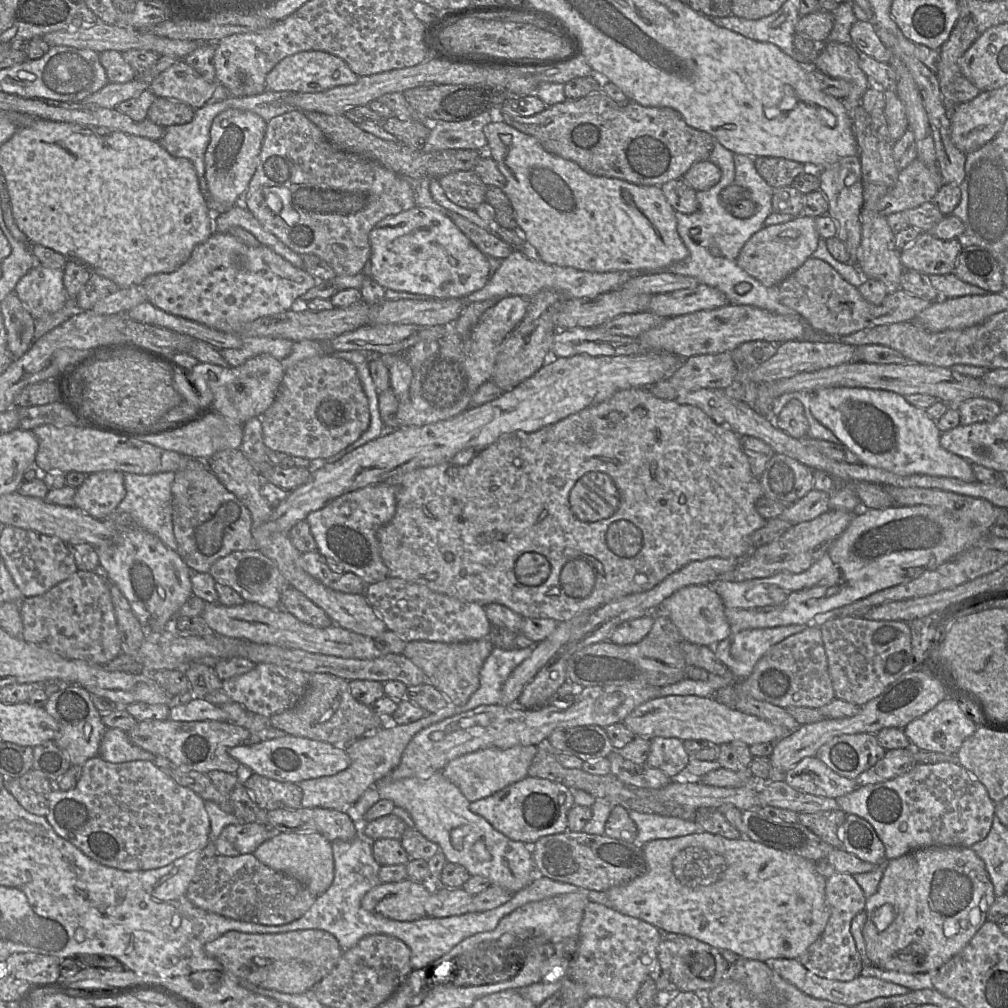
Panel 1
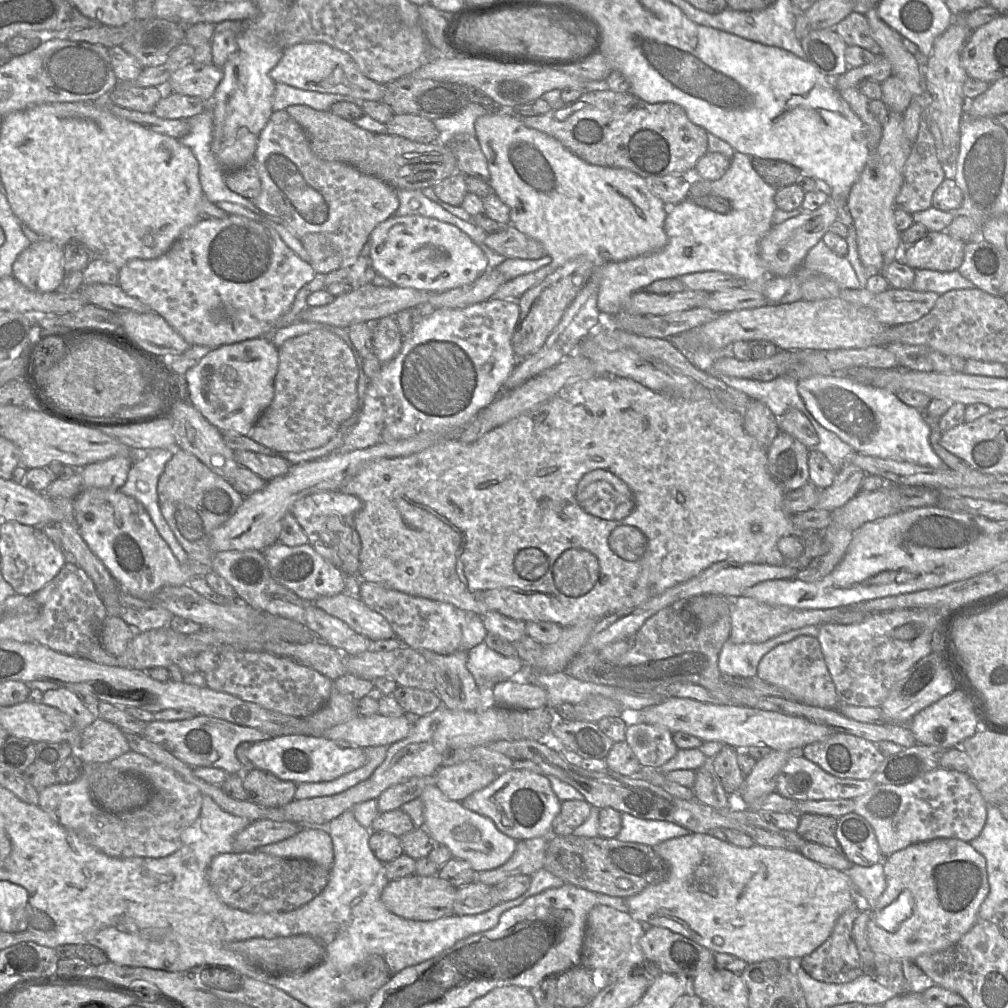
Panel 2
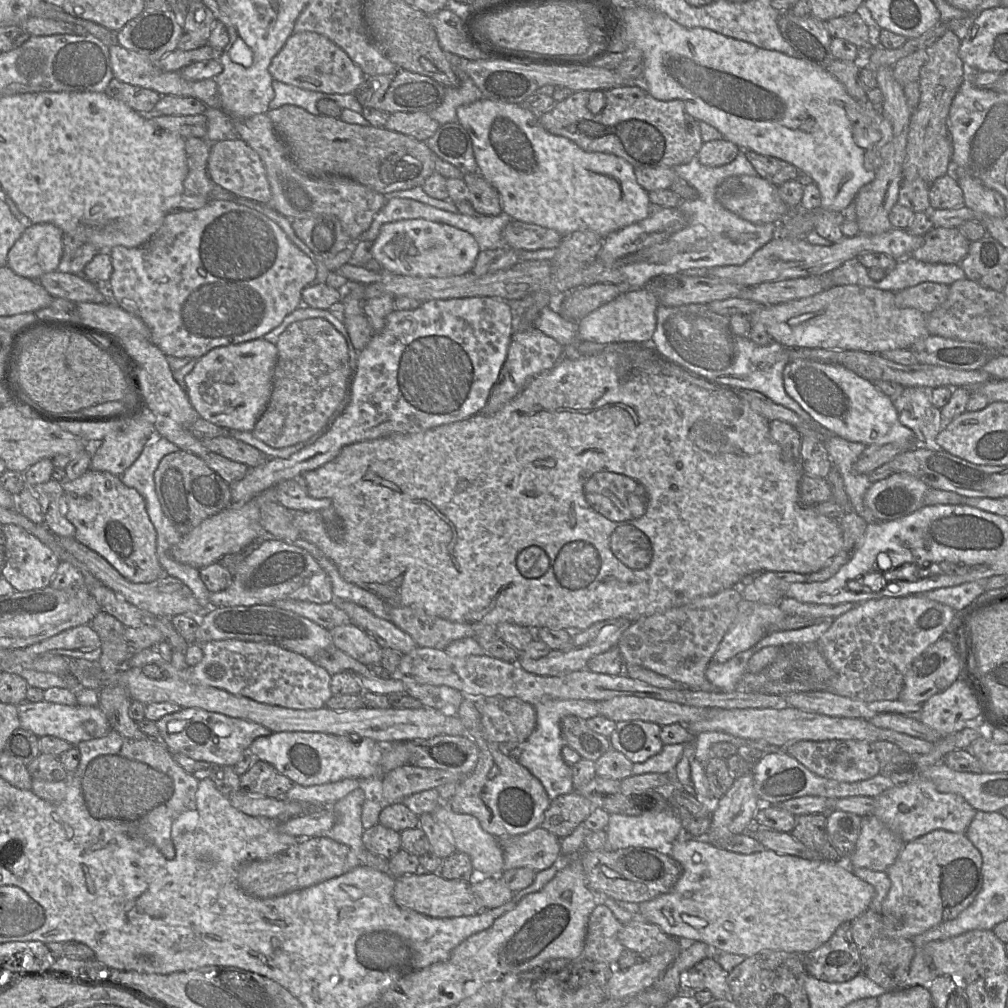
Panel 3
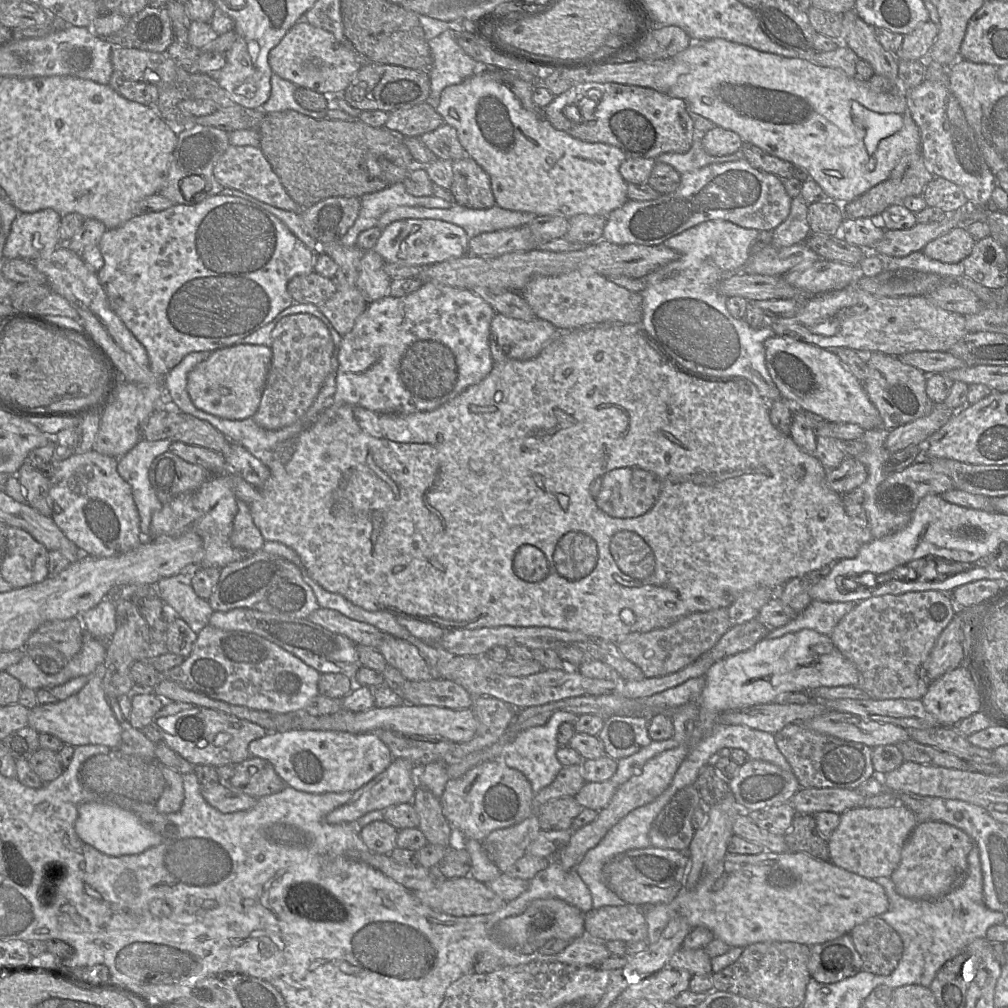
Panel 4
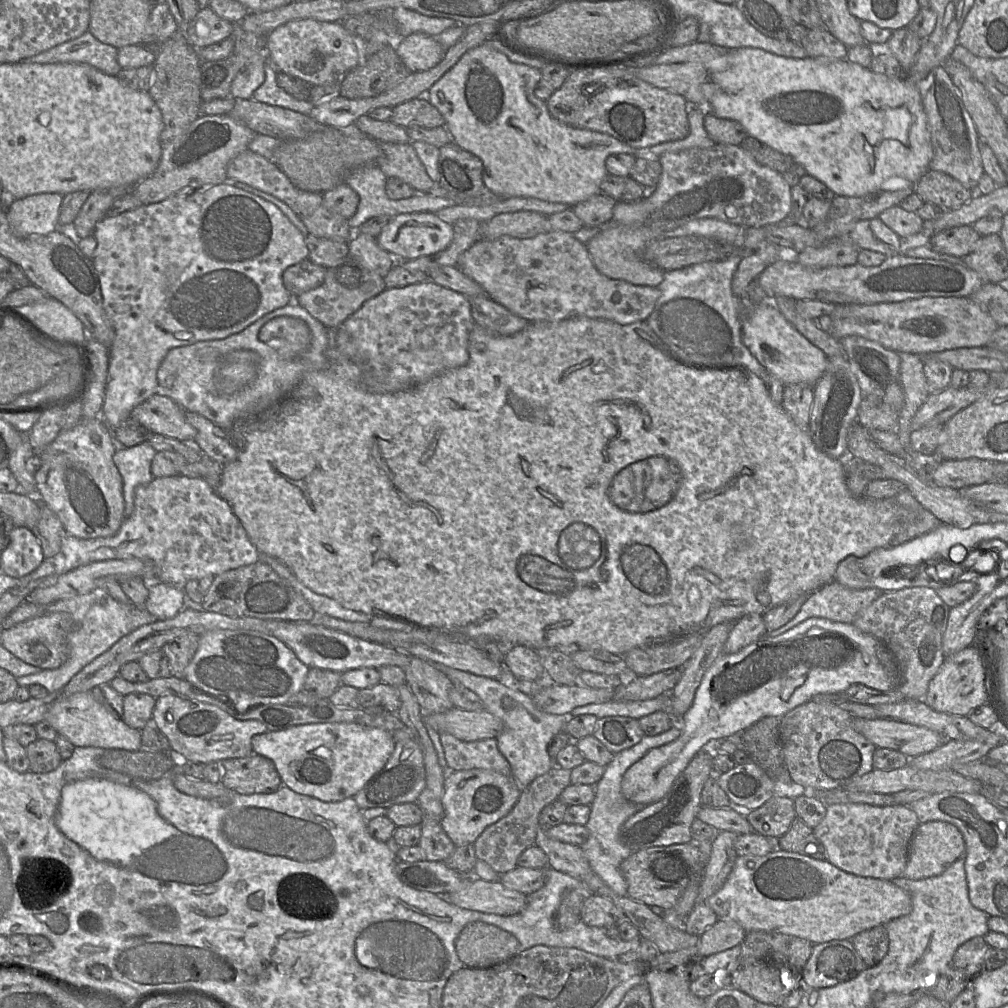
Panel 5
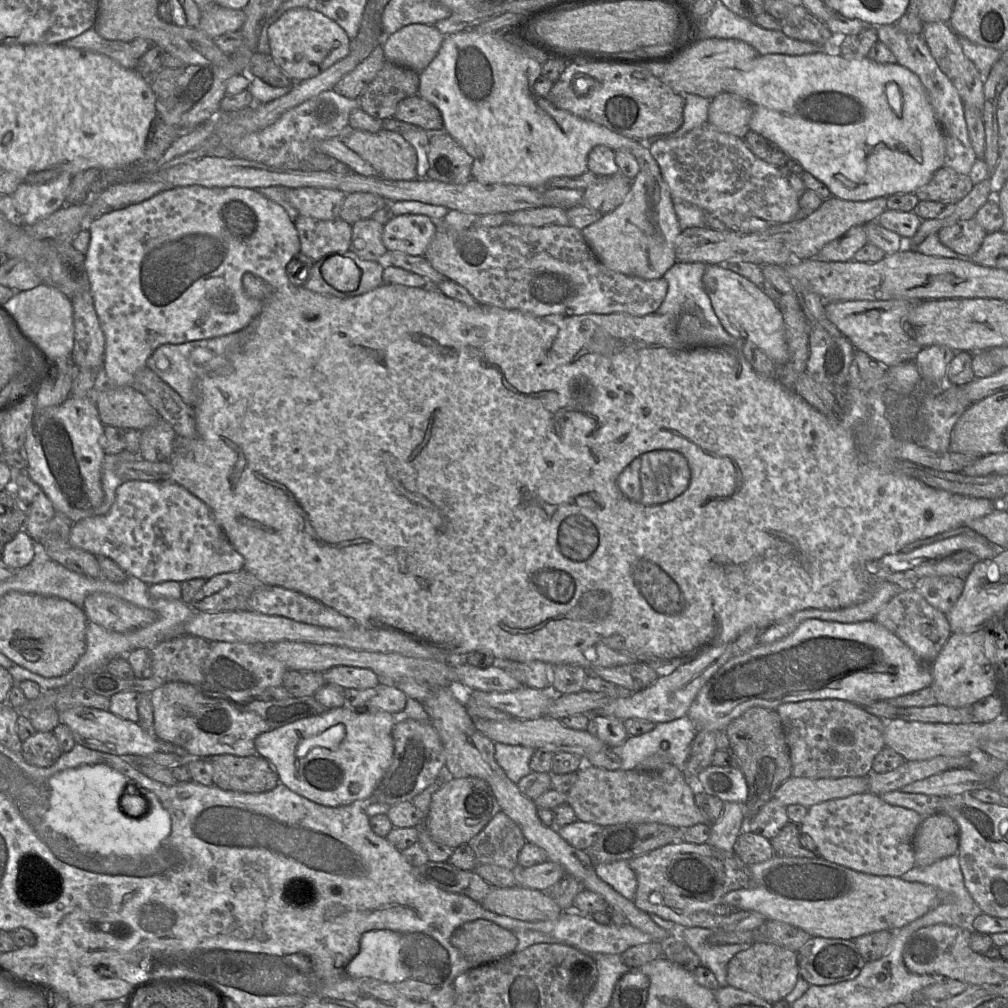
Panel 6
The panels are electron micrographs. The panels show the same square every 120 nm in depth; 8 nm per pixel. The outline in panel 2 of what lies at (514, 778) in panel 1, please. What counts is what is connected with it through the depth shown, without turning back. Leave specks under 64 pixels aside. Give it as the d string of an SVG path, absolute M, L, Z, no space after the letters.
M463 762L440 767L435 773L435 785L450 800L461 802L496 778L494 773L475 762Z

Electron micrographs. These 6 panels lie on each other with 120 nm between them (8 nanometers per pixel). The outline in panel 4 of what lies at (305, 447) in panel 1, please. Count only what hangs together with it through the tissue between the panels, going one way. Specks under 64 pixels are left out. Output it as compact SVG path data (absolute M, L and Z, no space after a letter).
M307 313L282 318L271 339L272 359L263 398L253 419L263 429L277 431L297 422L314 403L327 377L334 372L334 343L325 324Z

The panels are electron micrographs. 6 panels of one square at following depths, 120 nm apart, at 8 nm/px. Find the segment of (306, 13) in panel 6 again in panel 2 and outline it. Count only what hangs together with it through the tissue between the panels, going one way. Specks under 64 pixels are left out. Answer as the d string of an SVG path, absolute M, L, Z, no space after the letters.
M324 42L298 43L285 48L282 57L269 75L275 83L302 90L340 94L357 102L364 100L382 102L385 95L385 85L367 78L348 53Z

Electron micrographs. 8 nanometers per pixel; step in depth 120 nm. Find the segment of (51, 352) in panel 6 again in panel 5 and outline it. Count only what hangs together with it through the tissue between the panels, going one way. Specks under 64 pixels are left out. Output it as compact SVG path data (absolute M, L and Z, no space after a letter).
M47 296L37 303L19 306L18 309L55 339L76 343L87 340L88 334L81 320L53 297Z

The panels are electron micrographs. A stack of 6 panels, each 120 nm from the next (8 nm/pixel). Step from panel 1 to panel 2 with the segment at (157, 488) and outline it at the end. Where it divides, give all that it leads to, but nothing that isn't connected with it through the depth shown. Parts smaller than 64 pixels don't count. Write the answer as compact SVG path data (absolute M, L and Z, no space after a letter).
M177 448L147 450L143 459L134 462L128 472L126 483L119 490L125 495L135 498L143 505L176 559L184 565L191 561L161 512L157 493L159 477L177 450Z

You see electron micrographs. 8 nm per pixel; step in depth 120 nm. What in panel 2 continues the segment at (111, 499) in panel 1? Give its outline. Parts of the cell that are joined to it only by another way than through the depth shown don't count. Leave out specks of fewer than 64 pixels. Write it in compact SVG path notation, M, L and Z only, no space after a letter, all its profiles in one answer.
M115 456L88 464L81 468L84 488L105 488L119 490L128 477L134 462L130 457Z

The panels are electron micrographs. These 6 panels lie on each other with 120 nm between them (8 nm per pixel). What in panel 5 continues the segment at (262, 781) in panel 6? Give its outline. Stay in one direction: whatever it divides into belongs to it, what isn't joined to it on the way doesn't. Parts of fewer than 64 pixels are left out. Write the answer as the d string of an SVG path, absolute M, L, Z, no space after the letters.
M252 753L244 758L233 758L222 761L224 775L221 783L232 792L240 795L271 794L282 785L280 775L274 763L267 757Z

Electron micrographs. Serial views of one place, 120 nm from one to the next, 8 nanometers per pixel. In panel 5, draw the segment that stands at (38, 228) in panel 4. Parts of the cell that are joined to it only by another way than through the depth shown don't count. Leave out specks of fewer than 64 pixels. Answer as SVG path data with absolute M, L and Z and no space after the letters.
M40 193L15 199L7 210L11 230L18 237L58 230L63 198L61 193Z

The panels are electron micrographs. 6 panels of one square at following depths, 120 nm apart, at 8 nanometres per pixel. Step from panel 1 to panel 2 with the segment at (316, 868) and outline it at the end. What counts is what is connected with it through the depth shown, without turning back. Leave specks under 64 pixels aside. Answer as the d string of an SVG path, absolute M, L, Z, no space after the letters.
M303 827L296 835L262 846L258 851L279 857L310 860L325 869L331 869L334 862L332 840L324 827Z

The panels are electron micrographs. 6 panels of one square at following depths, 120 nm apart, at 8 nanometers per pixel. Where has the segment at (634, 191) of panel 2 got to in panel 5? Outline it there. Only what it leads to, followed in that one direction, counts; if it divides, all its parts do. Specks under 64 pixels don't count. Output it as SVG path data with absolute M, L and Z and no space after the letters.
M481 44L463 54L424 95L444 117L452 141L481 160L486 189L503 199L537 198L574 207L601 192L600 185L608 175L605 161L610 155L651 158L648 150L636 150L608 134L574 128L553 118L546 102L534 95L541 76L540 69L512 62L490 45Z

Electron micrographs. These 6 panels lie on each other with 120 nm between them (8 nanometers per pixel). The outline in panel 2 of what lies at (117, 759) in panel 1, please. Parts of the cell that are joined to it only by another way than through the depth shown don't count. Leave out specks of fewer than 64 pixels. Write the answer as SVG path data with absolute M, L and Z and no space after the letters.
M101 717L89 725L81 736L76 754L84 764L110 762L130 751L124 732Z

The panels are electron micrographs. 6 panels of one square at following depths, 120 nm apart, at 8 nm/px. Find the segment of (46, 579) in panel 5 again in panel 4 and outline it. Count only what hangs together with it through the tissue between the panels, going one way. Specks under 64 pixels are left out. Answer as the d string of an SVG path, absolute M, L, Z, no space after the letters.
M228 474L209 478L195 491L184 493L163 504L151 519L148 539L160 536L177 537L186 532L195 532L203 541L203 558L195 567L217 567L243 560L254 553L235 548L231 544L233 519L237 513L237 497L233 491L232 480Z

